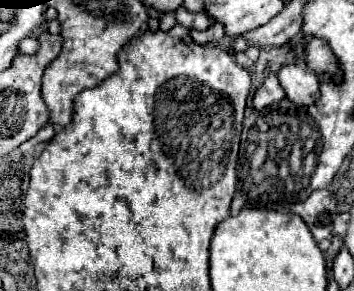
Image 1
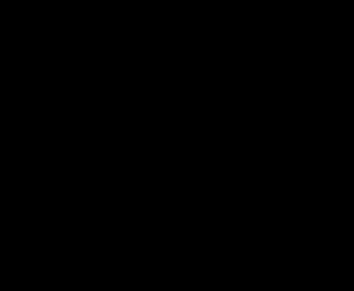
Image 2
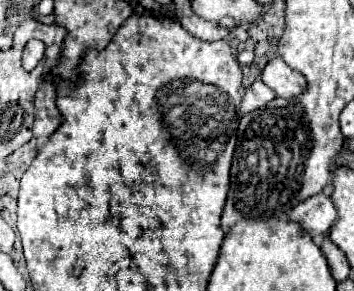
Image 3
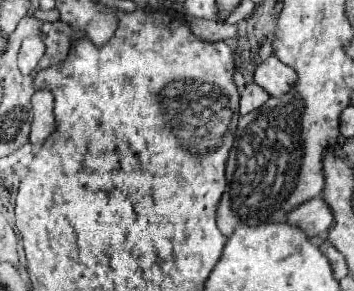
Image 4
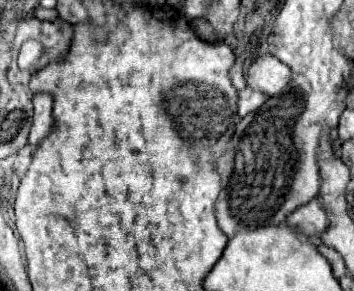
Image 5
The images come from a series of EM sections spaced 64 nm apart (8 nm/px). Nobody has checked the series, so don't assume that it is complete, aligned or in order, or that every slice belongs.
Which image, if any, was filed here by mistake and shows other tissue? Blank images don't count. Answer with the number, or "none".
none

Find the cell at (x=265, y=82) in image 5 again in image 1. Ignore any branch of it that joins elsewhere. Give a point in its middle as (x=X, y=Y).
(x=301, y=86)

